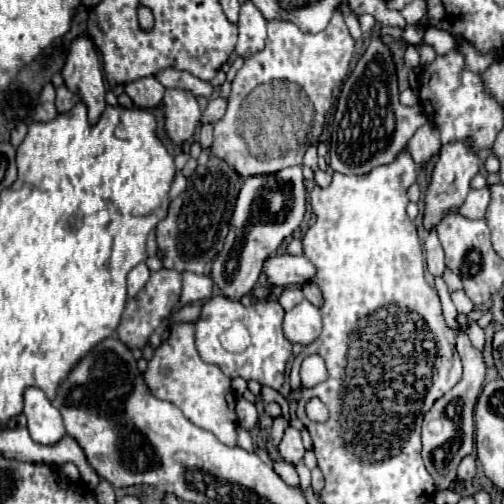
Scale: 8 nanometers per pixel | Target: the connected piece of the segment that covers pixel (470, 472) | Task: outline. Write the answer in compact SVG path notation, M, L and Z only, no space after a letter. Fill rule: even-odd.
M467 456L467 458L463 458L463 462L459 464L457 480L461 480L461 482L469 482L469 480L473 480L475 472L477 472L477 468L475 468L475 456Z

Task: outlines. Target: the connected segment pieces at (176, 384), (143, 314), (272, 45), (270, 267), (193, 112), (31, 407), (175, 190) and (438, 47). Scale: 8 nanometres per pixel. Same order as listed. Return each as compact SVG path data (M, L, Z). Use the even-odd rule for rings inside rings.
M183 322L171 326L169 338L155 350L153 360L147 366L145 382L153 396L181 408L187 420L203 430L213 432L223 444L237 446L237 416L231 378L223 374L219 366L201 360L195 346L195 324Z
M161 268L159 272L151 272L149 282L141 288L141 292L135 298L131 298L127 302L121 324L117 328L117 338L131 350L145 348L149 342L149 336L155 332L155 328L161 324L161 320L171 314L175 302L179 300L179 292L181 292L181 272L169 270L169 268Z
M339 10L319 34L305 34L289 20L269 20L265 48L245 58L233 80L227 112L213 128L213 154L231 162L243 178L289 166L289 152L309 142L305 132L313 128L315 114L327 110L335 86L349 72L353 52L355 42Z
M275 254L267 258L263 272L273 286L301 286L313 280L317 268L305 256Z
M167 88L165 90L165 128L173 142L183 144L193 136L195 124L201 116L197 98L189 90Z
M31 386L25 390L23 414L27 416L27 428L31 438L39 444L55 444L65 434L65 426L59 410L39 388Z
M182 171L176 173L171 190L169 191L169 198L173 200L176 198L187 186L187 179L183 175Z
M433 26L425 28L423 42L431 44L431 46L435 48L435 52L437 52L437 54L447 54L447 50L453 50L453 48L457 46L455 38L453 38L449 32L439 30L439 28L433 28Z

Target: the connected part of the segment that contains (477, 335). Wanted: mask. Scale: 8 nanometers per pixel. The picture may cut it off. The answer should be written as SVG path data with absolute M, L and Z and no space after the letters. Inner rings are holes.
M471 320L471 326L469 326L469 338L471 338L471 342L473 342L473 346L477 350L483 350L483 346L485 346L485 334L483 334L483 330L473 320Z

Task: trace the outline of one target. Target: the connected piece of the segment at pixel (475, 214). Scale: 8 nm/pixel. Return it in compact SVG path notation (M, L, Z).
M489 186L481 188L481 190L471 190L469 196L465 198L463 206L459 208L459 212L467 218L485 218L487 206L491 202L491 190Z

